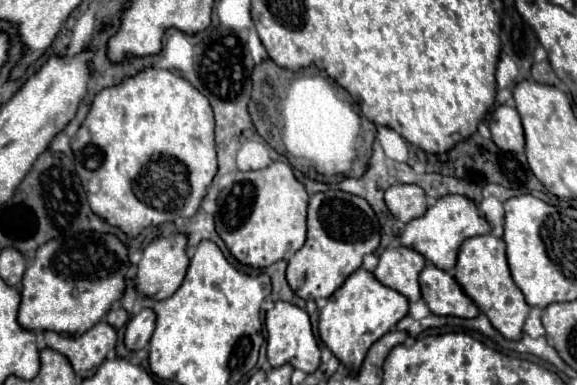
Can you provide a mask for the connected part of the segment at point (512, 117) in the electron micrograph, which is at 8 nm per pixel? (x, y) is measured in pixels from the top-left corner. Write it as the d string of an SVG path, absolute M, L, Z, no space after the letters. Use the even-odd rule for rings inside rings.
M499 106L489 118L489 130L493 134L493 142L503 152L523 152L525 150L525 136L519 114L515 108Z

